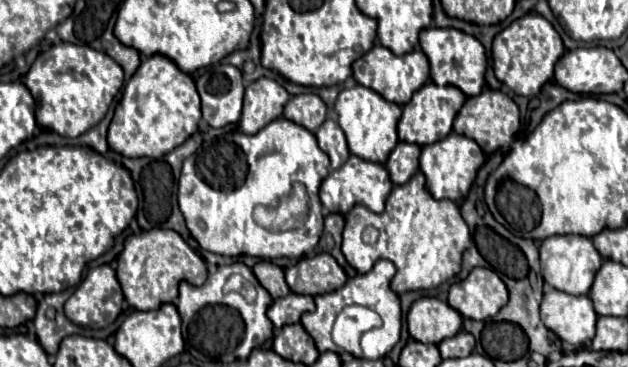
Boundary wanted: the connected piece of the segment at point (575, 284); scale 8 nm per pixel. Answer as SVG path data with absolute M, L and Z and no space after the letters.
M554 235L542 241L540 245L540 265L542 277L554 289L572 293L572 295L586 295L592 287L594 275L602 265L602 257L596 251L590 237L582 235Z

